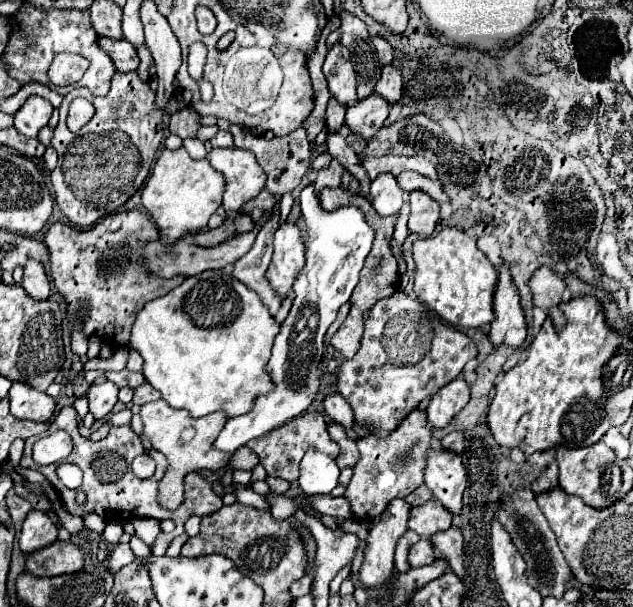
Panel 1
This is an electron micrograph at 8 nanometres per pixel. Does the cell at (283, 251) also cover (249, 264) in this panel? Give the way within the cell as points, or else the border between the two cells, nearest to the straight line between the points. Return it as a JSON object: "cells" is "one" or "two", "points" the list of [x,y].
{"cells":"two","points":[[279,225],[273,238],[273,255],[265,276],[273,292],[276,292],[277,296],[280,296],[282,300]]}

